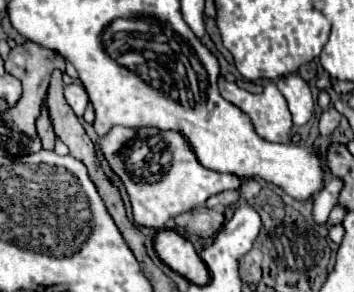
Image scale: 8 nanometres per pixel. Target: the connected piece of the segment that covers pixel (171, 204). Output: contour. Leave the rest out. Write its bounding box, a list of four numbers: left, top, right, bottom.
[102,128,252,230]

